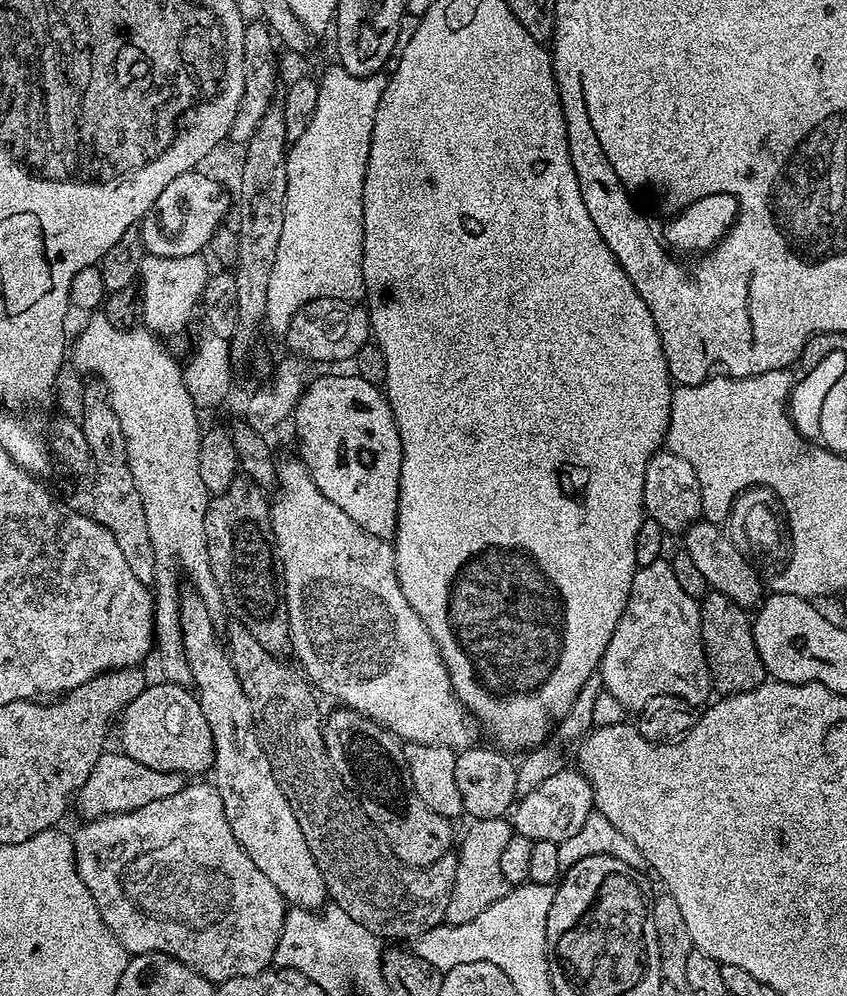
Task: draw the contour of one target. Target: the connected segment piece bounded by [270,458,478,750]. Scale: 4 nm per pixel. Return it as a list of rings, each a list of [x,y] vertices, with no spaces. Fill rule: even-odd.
[[[295,459],[286,461],[281,468],[278,468],[280,489],[277,490],[276,497],[274,495],[271,497],[270,507],[272,510],[274,552],[282,565],[282,587],[286,610],[288,611],[288,621],[290,622],[290,634],[292,635],[290,648],[293,653],[296,651],[296,656],[300,659],[301,665],[299,664],[299,667],[302,669],[303,675],[321,693],[324,691],[326,695],[341,700],[344,703],[341,705],[347,706],[351,711],[363,712],[365,716],[375,720],[387,731],[393,732],[401,741],[414,744],[437,744],[438,746],[447,746],[453,750],[473,747],[475,740],[472,739],[476,736],[478,725],[472,713],[456,697],[456,692],[450,682],[450,674],[442,662],[442,654],[438,650],[430,630],[426,630],[422,618],[418,618],[414,606],[410,606],[410,602],[406,600],[406,594],[402,592],[402,586],[396,577],[395,547],[389,541],[374,538],[374,534],[366,534],[366,530],[362,530],[362,526],[358,526],[358,522],[354,522],[354,518],[350,518],[350,514],[346,514],[341,508],[334,506],[334,502],[330,502],[330,498],[326,498],[326,494],[322,494],[318,490],[318,486],[314,486],[312,476],[309,474],[308,467],[305,466],[303,459]]]

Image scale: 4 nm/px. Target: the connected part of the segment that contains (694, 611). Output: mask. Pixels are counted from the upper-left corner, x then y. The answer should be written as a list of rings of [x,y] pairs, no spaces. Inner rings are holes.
[[[661,558],[644,567],[637,567],[626,610],[606,646],[606,654],[600,660],[598,675],[604,683],[604,691],[614,694],[614,698],[618,698],[618,702],[622,702],[622,706],[632,714],[639,713],[646,706],[646,702],[650,702],[650,698],[659,696],[682,698],[693,706],[709,703],[708,695],[713,695],[714,689],[702,642],[700,606],[697,600],[690,598],[690,594],[683,592],[682,585],[678,583],[667,559]]]

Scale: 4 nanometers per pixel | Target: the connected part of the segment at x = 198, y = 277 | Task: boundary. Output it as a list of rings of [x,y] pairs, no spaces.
[[[145,255],[140,274],[138,277],[138,287],[142,293],[142,317],[143,327],[147,328],[153,334],[161,334],[160,332],[178,332],[188,322],[192,316],[192,311],[197,311],[198,305],[201,303],[203,288],[207,284],[210,275],[210,268],[203,260],[203,255],[195,255],[188,257],[158,257]]]

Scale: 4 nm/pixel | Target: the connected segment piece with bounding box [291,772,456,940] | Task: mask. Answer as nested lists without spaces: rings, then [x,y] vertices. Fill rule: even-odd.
[[[336,772],[336,788],[308,792],[308,800],[296,800],[291,809],[322,874],[329,899],[354,921],[382,940],[411,940],[445,921],[456,877],[453,859],[438,855],[428,866],[420,868],[398,859],[340,774]]]

